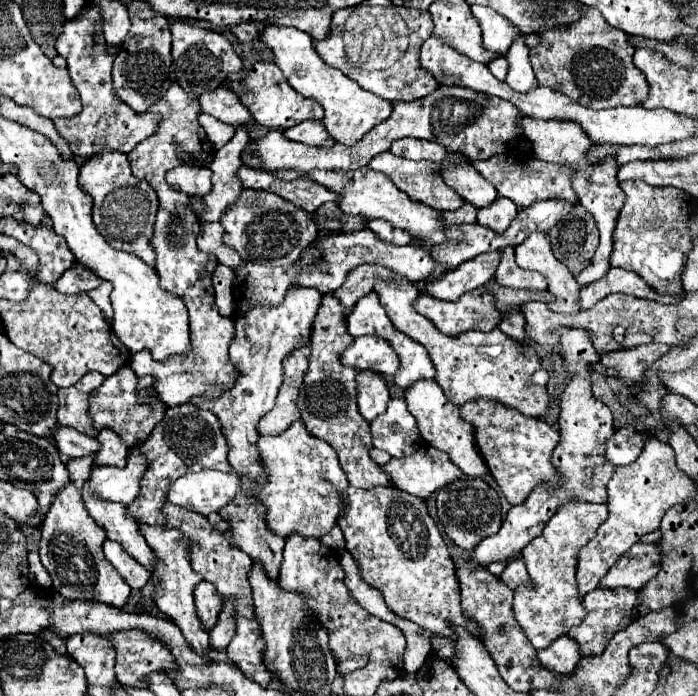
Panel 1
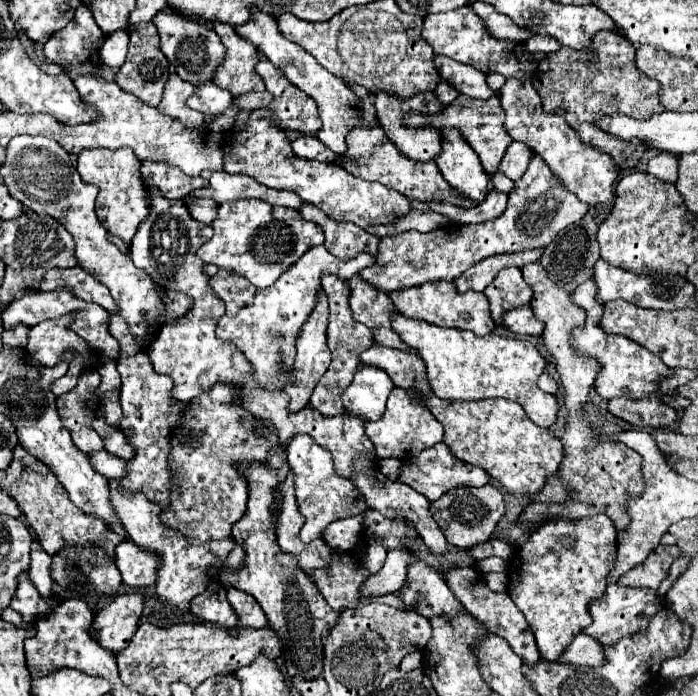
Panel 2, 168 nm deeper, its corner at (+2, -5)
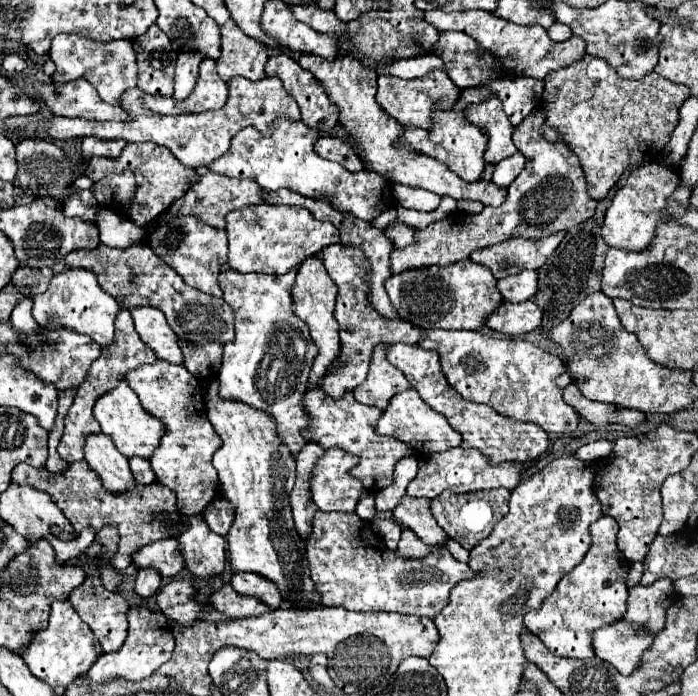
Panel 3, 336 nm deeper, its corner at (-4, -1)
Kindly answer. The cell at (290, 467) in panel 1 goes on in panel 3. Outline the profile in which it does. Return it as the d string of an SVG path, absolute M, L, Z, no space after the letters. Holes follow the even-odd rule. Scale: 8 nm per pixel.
M326 449L312 477L312 499L320 511L354 511L364 491L362 483L350 475L358 457L342 449Z

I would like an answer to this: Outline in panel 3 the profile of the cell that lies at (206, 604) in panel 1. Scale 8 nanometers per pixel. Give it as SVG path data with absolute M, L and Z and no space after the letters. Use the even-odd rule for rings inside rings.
M224 585L220 591L212 593L210 599L208 599L208 603L210 603L216 611L220 611L220 613L232 617L232 619L258 617L258 615L262 615L262 613L272 611L272 609L270 609L266 603L262 603L260 599L236 593L236 591L232 589L232 585Z

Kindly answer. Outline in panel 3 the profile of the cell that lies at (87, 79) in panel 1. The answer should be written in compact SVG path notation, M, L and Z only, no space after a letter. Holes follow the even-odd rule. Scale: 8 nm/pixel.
M232 77L228 82L228 101L218 111L204 111L198 115L158 115L150 109L144 109L140 105L140 89L130 89L124 95L122 109L130 115L124 123L92 123L84 119L64 119L54 117L44 123L36 123L32 127L22 129L26 137L32 135L48 135L50 139L70 139L70 137L86 137L94 135L100 139L124 139L126 143L156 143L162 147L168 147L172 155L186 167L202 167L212 163L216 157L224 155L228 151L230 139L244 127L254 127L266 137L272 135L270 125L278 119L290 119L300 121L300 109L296 99L292 99L290 93L282 87L282 81L276 77L264 77L260 81L248 81L244 77Z

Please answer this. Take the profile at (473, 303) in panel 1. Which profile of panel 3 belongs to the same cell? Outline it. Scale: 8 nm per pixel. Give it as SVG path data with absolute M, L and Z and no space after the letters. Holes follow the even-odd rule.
M464 259L446 267L430 265L424 269L408 269L392 275L386 281L386 293L392 307L404 321L420 329L472 329L484 327L486 317L502 303L502 295L496 289L496 279L488 267Z

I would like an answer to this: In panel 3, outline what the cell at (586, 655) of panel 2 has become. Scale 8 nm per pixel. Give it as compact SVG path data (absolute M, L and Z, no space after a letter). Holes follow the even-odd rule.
M626 621L606 625L594 633L596 655L614 665L618 673L626 677L638 669L644 649L648 649L652 643L654 633L638 629L634 623Z

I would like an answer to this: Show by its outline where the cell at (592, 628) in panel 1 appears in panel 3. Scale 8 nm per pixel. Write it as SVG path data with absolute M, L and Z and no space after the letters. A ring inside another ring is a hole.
M658 579L652 585L636 585L630 589L628 597L628 613L624 621L636 623L642 629L658 633L664 629L666 609L676 601L674 583L670 579Z

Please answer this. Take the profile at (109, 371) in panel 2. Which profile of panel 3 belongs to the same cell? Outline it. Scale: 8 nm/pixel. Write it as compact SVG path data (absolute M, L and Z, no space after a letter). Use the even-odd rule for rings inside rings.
M120 381L114 391L106 393L104 397L100 397L96 401L94 417L98 419L98 423L102 427L102 433L110 435L112 441L116 443L116 447L120 449L120 453L128 459L130 457L150 459L152 453L156 451L156 447L160 445L162 435L164 435L162 421L158 421L156 417L148 415L148 411L142 409L136 393L132 393L132 389L126 385L126 381Z

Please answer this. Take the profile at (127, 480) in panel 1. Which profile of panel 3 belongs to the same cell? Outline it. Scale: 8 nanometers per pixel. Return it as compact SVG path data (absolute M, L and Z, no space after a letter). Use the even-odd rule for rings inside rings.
M156 361L134 369L128 373L126 381L138 395L140 405L166 425L166 433L150 459L158 483L170 487L178 495L178 509L184 515L202 513L218 489L218 475L210 461L214 451L222 445L222 439L206 417L200 381L188 373L188 369L168 365L168 361Z

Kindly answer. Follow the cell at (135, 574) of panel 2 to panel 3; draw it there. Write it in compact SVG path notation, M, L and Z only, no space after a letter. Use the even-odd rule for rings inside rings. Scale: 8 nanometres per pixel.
M170 537L164 541L154 541L152 545L146 545L138 553L134 553L134 565L138 569L152 567L164 577L174 577L180 573L180 569L184 569L184 557L180 565L178 541Z

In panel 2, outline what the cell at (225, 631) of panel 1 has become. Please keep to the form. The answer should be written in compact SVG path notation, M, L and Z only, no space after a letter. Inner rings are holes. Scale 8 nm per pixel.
M238 589L228 591L228 603L232 605L234 613L238 615L238 625L234 627L236 631L252 627L252 629L262 629L266 627L266 615L262 609L258 609L258 603L248 595Z

